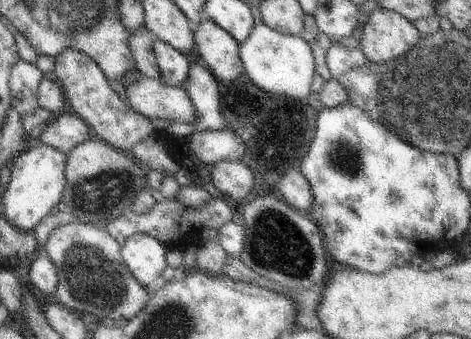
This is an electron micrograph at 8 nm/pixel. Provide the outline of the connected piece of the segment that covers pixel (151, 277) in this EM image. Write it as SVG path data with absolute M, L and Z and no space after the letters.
M134 233L121 245L121 255L132 274L148 287L166 270L168 249L154 235Z

